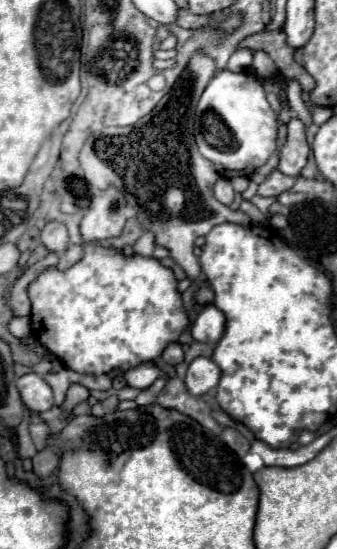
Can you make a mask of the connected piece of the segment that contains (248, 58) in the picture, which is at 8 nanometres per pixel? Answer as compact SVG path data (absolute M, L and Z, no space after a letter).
M236 48L228 60L228 70L232 72L248 72L252 68L254 52L250 48Z

